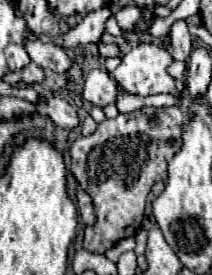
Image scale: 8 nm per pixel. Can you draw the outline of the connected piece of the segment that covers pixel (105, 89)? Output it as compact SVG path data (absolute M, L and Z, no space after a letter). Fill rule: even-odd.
M94 69L90 71L90 75L86 77L84 83L84 99L90 101L96 107L106 107L110 103L116 103L118 97L118 87L114 85L114 81L108 77L108 71L104 69Z

